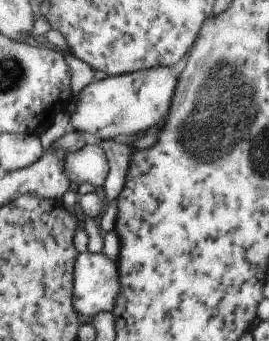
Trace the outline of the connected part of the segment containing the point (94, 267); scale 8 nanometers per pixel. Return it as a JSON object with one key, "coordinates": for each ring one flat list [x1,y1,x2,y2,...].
{"coordinates":[[82,252,77,255,75,263,72,264,71,275,71,307,77,315,89,317,99,311,113,309,113,301,119,295,119,275,117,275,117,264,114,259,107,259,103,253]]}

